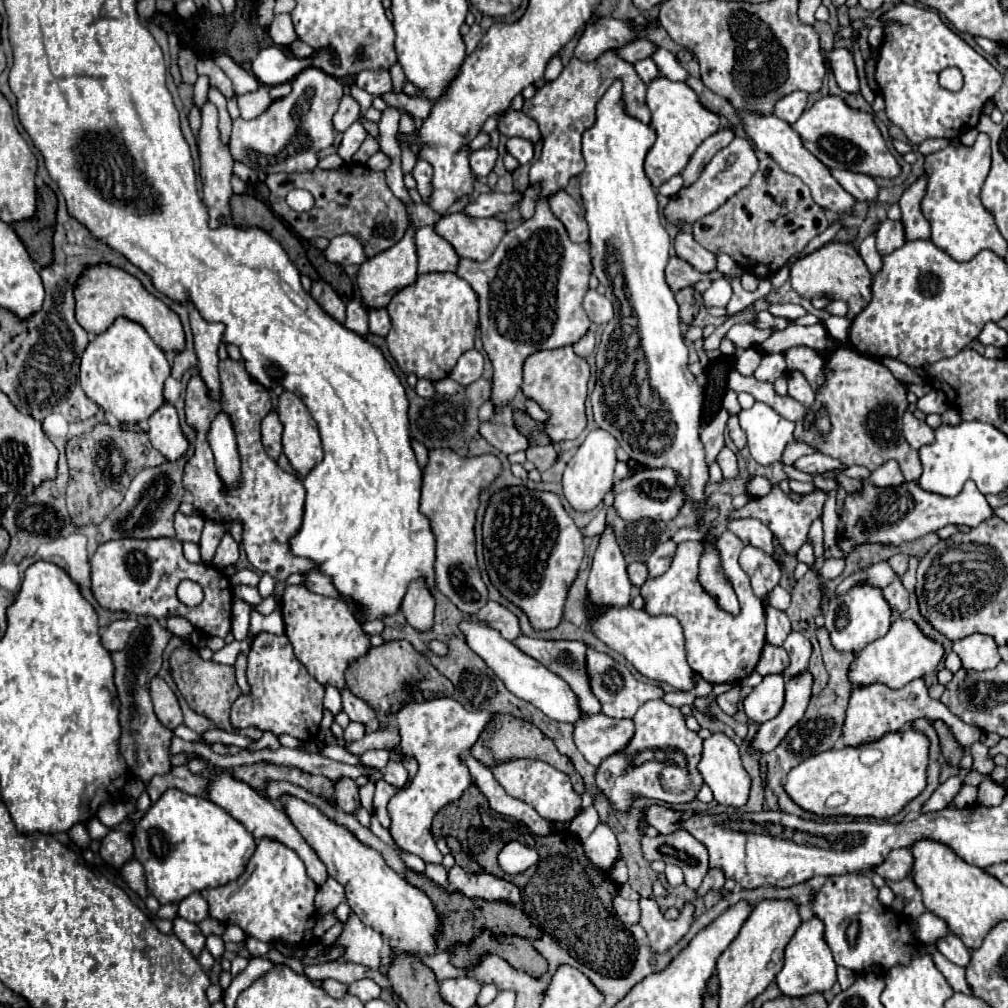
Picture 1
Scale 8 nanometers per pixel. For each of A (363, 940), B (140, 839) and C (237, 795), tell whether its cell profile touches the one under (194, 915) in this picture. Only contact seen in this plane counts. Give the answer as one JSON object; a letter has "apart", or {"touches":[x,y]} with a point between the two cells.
{"A":"apart","B":{"touches":[188,895]},"C":"apart"}

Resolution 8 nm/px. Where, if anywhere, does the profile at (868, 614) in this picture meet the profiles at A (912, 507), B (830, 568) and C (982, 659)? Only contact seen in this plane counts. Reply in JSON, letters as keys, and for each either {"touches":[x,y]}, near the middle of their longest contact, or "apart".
{"A":"apart","B":"apart","C":"apart"}

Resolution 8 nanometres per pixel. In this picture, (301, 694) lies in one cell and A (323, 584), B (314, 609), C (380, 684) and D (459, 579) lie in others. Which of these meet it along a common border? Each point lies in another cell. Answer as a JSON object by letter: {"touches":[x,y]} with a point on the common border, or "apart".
{"A":"apart","B":{"touches":[302,663]},"C":"apart","D":"apart"}

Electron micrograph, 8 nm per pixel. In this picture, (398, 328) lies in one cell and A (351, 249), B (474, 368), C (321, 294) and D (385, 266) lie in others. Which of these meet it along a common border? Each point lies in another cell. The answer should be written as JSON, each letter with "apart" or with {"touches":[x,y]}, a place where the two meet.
{"A":"apart","B":{"touches":[458,359]},"C":"apart","D":{"touches":[402,288]}}

